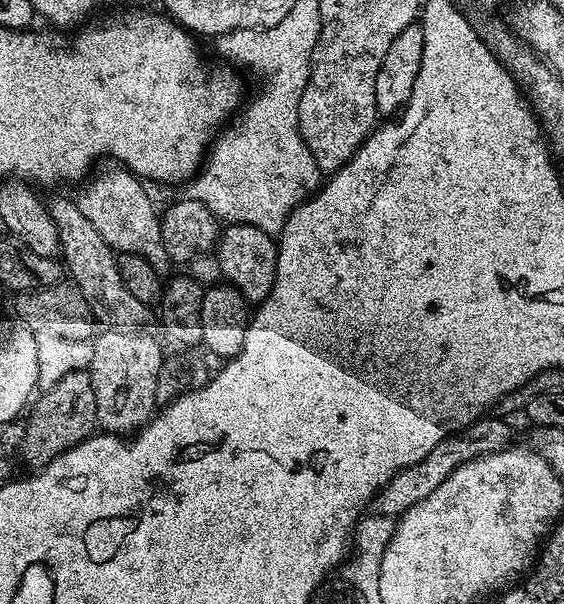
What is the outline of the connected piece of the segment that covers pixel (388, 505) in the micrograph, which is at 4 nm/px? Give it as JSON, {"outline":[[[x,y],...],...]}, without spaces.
{"outline":[[[484,415],[478,421],[474,421],[469,428],[461,430],[460,433],[452,433],[450,437],[437,443],[437,447],[433,447],[433,451],[429,451],[429,455],[425,455],[421,463],[413,463],[407,469],[400,471],[384,489],[376,493],[373,502],[374,512],[389,515],[392,519],[398,518],[409,507],[433,495],[433,491],[437,491],[437,487],[445,479],[449,479],[449,475],[453,475],[453,471],[461,467],[461,463],[472,461],[486,453],[496,453],[499,449],[506,449],[513,441],[511,429],[503,422],[506,420],[502,416],[491,416]]]}

